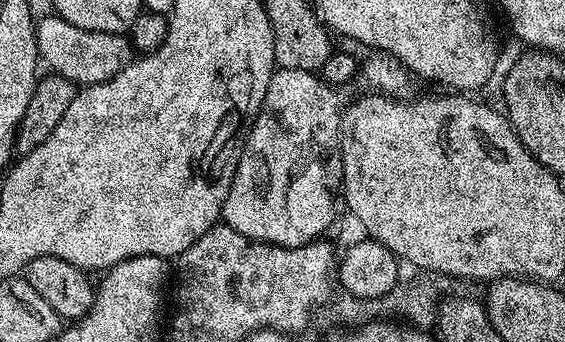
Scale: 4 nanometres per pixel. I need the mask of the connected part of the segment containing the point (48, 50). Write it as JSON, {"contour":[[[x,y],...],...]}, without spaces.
{"contour":[[[55,16],[44,19],[41,17],[37,21],[36,39],[41,63],[48,66],[51,73],[61,74],[80,88],[102,84],[118,76],[118,72],[129,66],[134,57],[134,47],[125,35],[90,32]]]}

